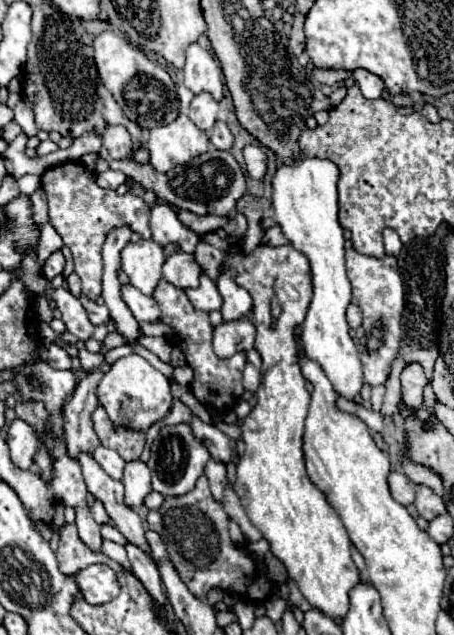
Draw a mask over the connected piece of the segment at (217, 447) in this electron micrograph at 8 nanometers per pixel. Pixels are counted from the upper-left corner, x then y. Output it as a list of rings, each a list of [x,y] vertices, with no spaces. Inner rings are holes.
[[[191,415],[191,419],[187,423],[191,425],[193,435],[203,441],[203,445],[209,449],[211,455],[215,455],[215,459],[223,459],[223,463],[227,463],[231,459],[229,437],[223,435],[215,425],[201,421],[197,415]]]

